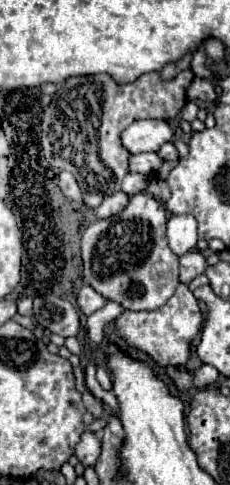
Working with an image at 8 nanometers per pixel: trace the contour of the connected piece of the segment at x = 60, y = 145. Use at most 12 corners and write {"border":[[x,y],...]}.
{"border":[[192,70],[124,86],[68,78],[42,116],[50,166],[70,170],[84,204],[120,190],[120,130],[176,118]]}

